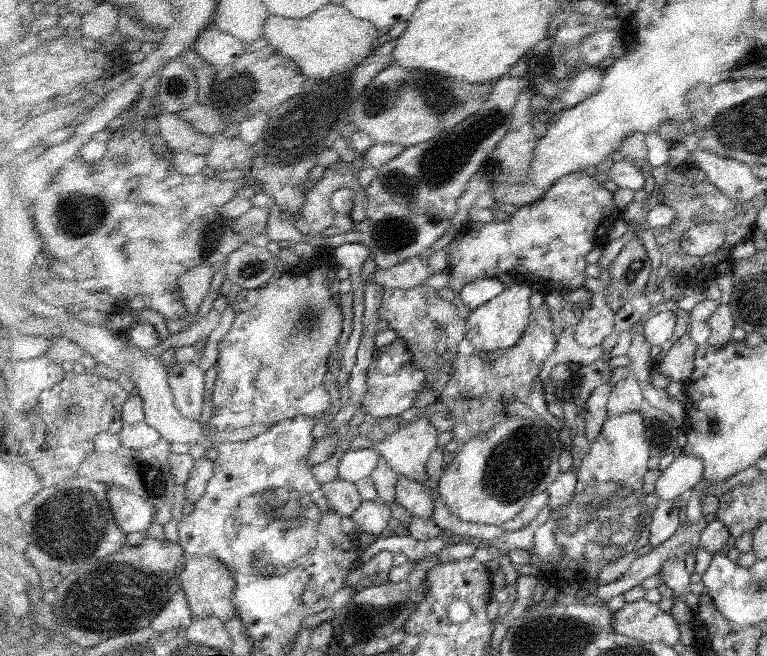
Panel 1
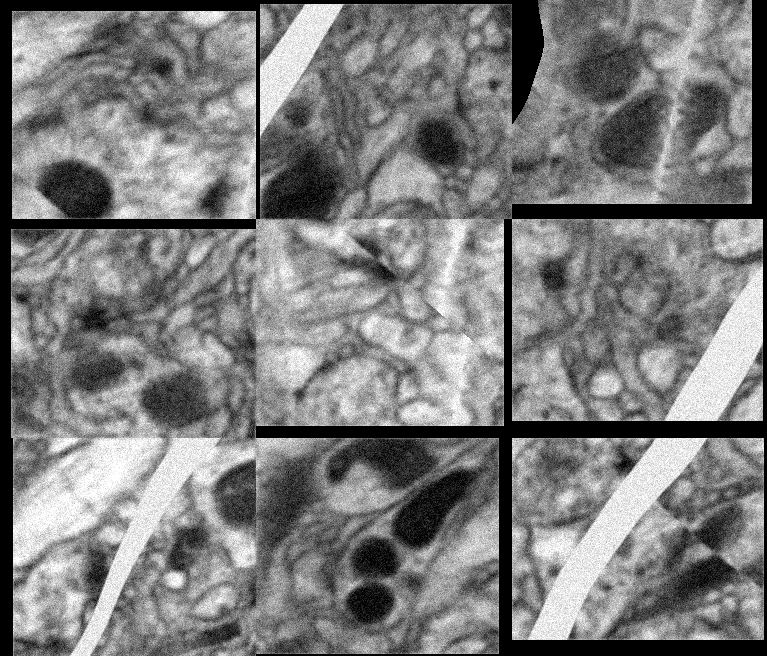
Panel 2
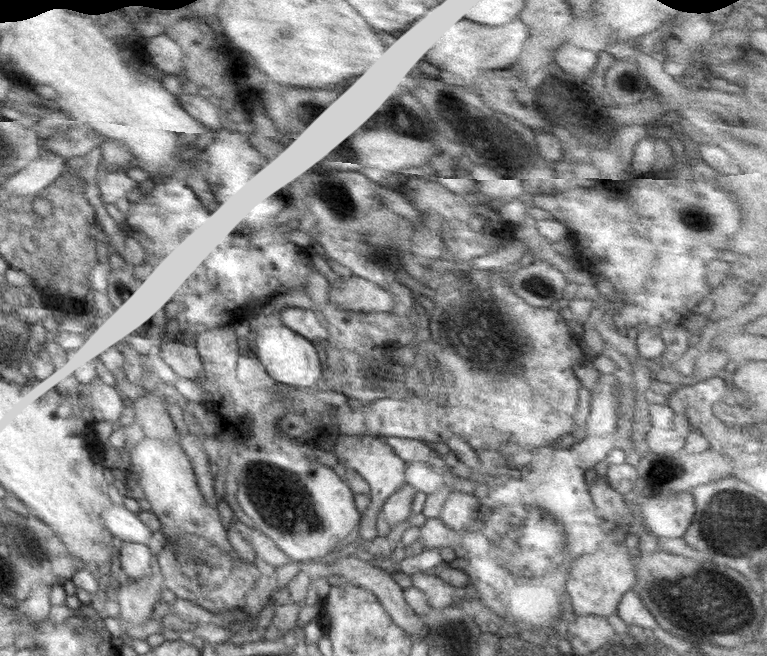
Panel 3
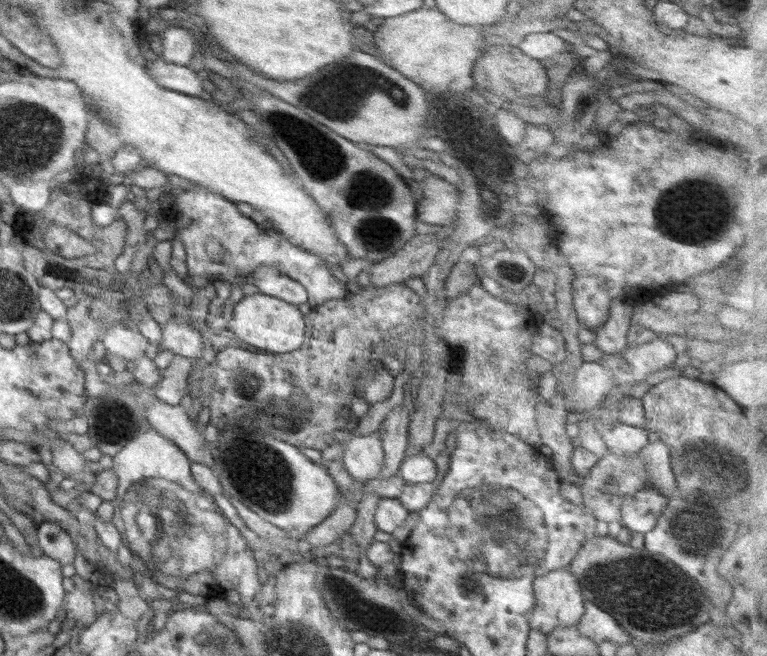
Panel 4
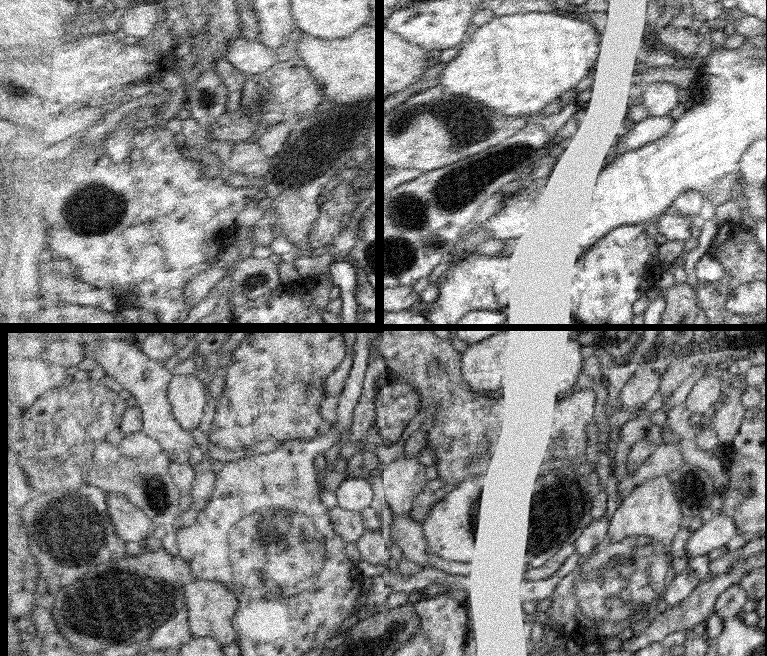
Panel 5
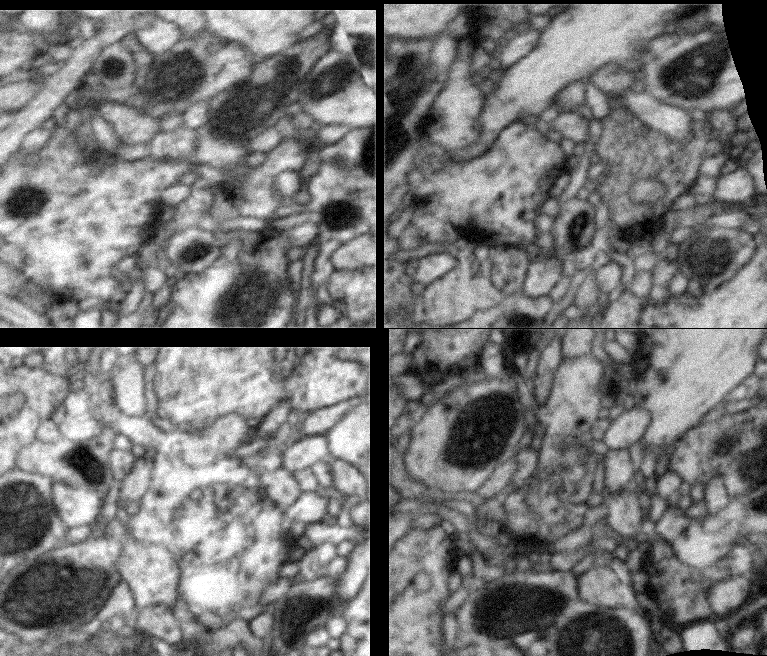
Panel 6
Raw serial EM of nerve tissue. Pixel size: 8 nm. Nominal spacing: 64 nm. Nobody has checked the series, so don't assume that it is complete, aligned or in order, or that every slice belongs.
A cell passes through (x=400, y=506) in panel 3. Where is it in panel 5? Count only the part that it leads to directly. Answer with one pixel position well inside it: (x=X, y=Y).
(x=410, y=535)

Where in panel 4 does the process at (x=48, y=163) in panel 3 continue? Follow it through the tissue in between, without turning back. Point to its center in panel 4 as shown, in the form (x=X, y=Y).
(x=26, y=197)

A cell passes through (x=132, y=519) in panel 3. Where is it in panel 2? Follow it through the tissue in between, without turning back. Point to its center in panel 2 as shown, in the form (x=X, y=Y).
(x=487, y=181)

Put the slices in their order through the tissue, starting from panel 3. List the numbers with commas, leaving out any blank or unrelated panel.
3, 6, 1, 5, 2, 4

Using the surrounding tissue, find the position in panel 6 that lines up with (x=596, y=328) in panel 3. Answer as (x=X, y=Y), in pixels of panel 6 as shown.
(x=139, y=300)

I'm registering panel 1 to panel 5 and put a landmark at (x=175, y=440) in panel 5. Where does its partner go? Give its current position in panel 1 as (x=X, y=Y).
(x=175, y=428)

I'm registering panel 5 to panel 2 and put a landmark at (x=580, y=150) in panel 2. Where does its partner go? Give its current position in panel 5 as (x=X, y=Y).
(x=41, y=611)

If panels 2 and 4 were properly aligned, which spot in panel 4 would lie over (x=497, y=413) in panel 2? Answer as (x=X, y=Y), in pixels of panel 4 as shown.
(x=550, y=459)

